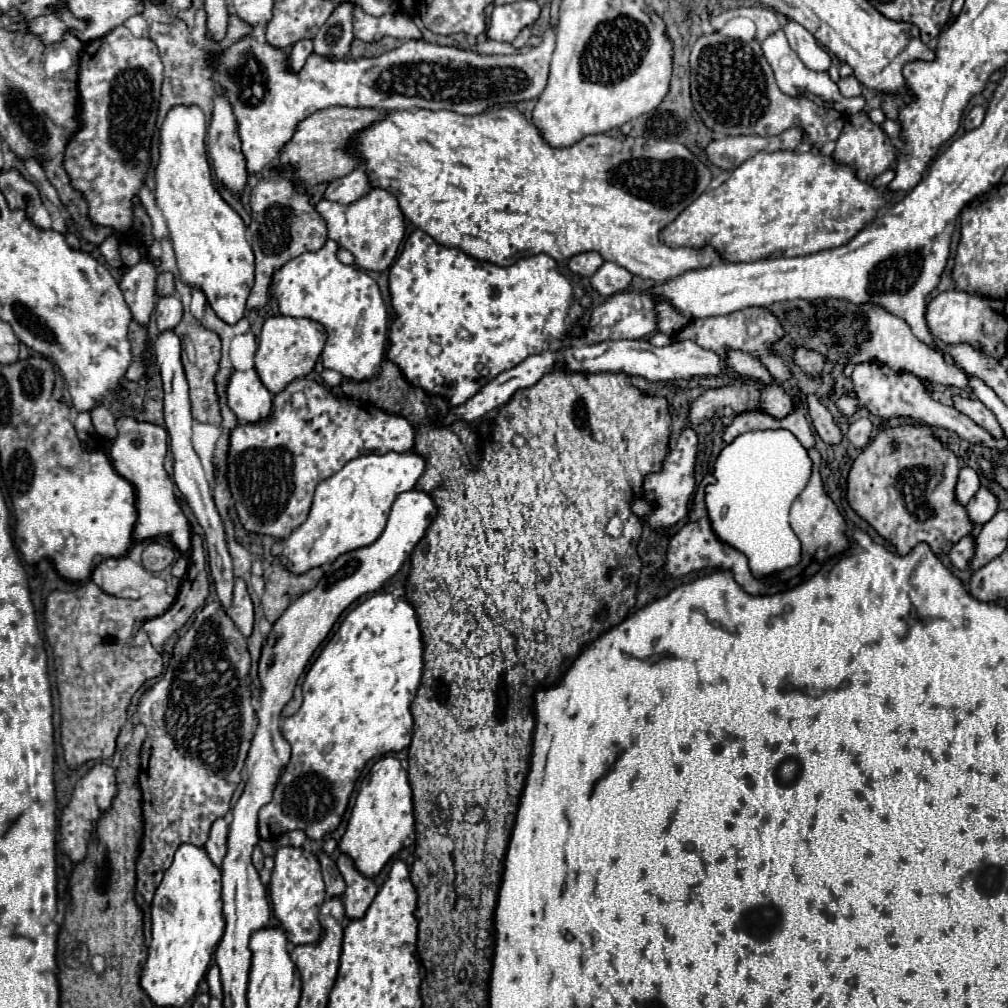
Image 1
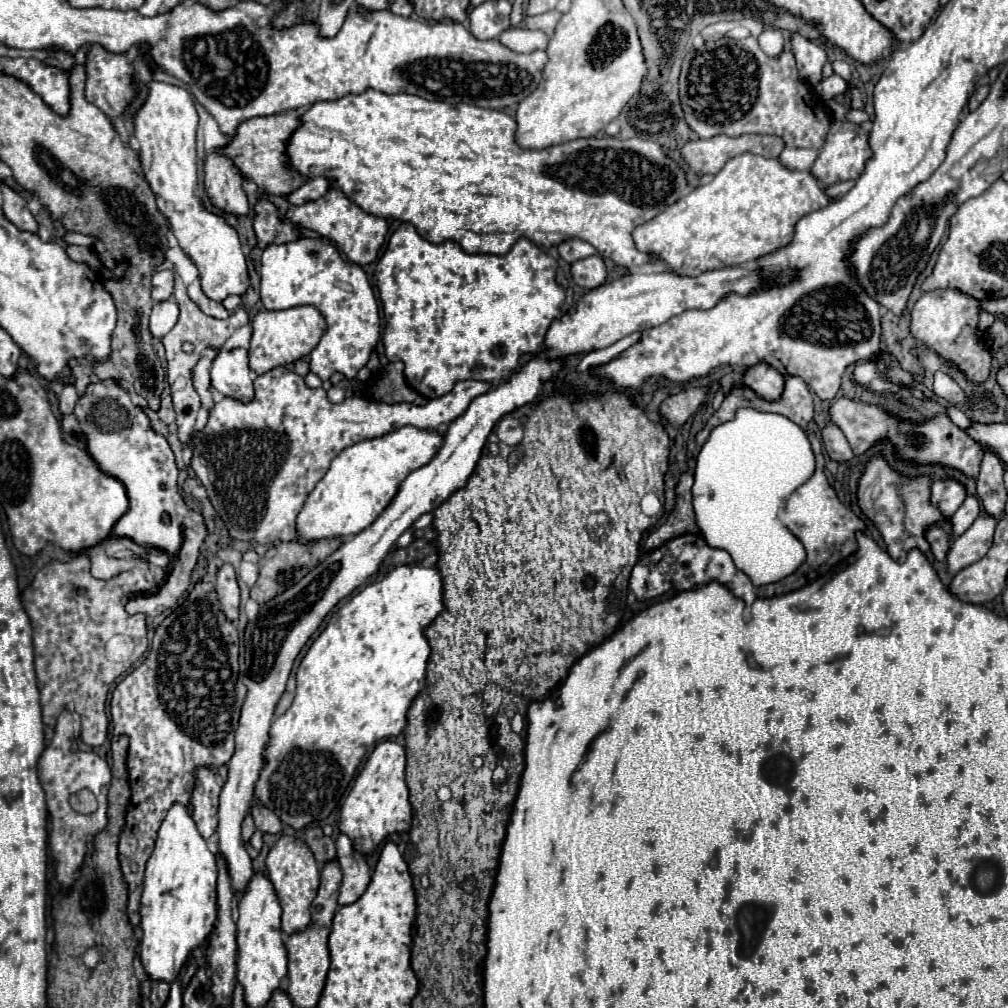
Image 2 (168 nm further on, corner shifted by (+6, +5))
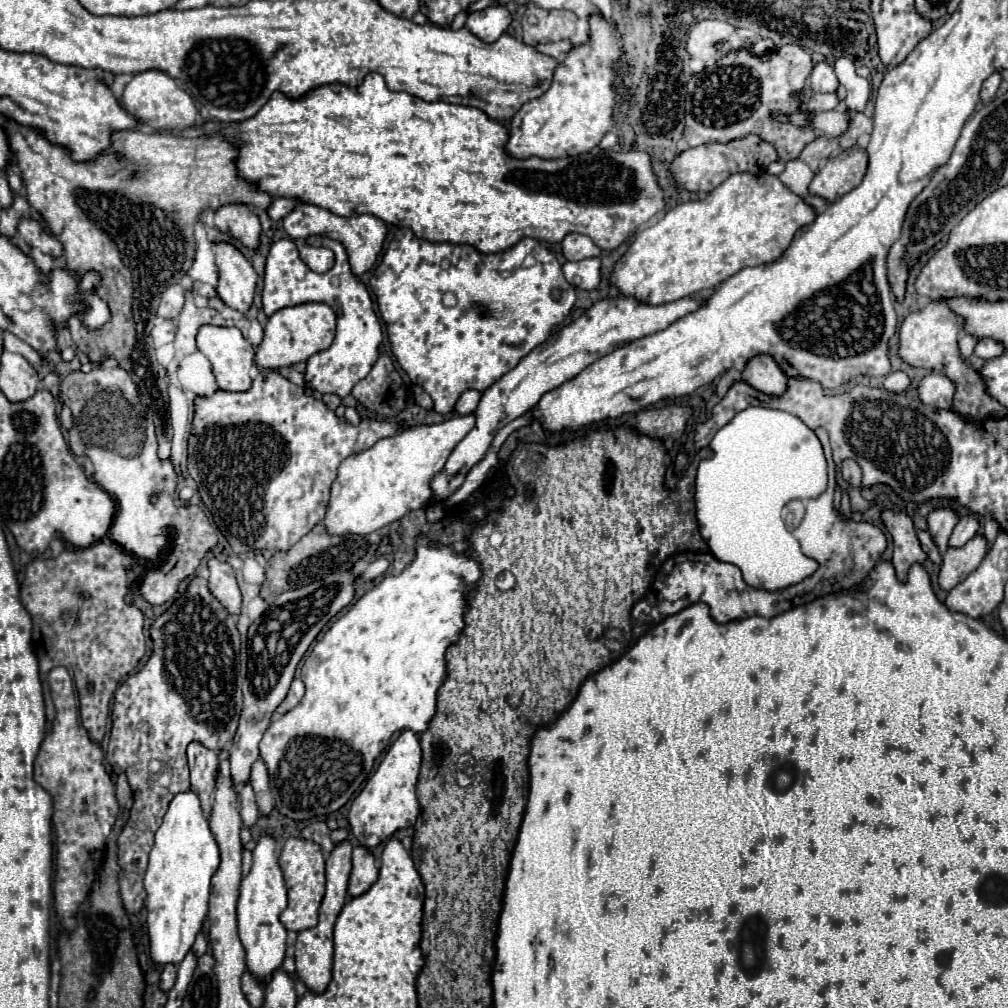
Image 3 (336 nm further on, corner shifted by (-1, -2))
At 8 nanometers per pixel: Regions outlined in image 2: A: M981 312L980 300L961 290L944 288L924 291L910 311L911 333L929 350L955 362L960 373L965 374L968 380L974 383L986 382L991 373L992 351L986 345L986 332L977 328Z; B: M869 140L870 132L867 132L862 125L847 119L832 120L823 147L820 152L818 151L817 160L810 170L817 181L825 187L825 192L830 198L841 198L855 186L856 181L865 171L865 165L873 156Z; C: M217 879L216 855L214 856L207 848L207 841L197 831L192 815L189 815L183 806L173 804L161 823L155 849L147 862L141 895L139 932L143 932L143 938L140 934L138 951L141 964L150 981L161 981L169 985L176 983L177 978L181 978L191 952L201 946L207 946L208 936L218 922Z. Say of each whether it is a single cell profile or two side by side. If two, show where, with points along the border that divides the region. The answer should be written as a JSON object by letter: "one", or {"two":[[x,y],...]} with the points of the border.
{"A":"one","B":{"two":[[855,181],[847,179],[825,187]]},"C":"one"}

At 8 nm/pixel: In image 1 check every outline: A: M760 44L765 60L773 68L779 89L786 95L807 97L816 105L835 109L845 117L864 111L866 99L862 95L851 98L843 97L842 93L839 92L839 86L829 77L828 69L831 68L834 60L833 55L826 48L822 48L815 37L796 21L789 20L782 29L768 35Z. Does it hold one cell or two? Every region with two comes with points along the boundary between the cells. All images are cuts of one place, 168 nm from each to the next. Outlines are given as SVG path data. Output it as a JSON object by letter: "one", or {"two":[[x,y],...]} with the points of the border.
{"A":{"two":[[782,29],[790,48],[806,66],[812,70],[827,72]]}}

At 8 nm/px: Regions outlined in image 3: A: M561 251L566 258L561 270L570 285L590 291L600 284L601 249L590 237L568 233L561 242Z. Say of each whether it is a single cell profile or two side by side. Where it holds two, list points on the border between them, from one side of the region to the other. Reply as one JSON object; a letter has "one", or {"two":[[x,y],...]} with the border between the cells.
{"A":{"two":[[598,257],[587,256],[578,260],[566,260]]}}

